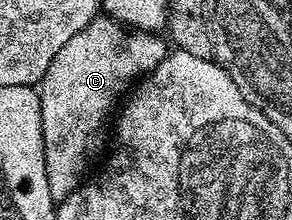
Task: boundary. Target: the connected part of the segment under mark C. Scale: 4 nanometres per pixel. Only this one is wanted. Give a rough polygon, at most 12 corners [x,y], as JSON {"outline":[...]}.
{"outline":[[100,16],[37,86],[52,202],[84,181],[124,95],[167,57]]}

